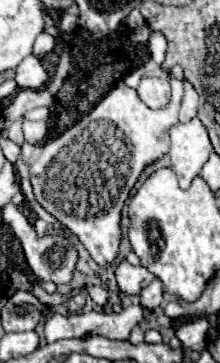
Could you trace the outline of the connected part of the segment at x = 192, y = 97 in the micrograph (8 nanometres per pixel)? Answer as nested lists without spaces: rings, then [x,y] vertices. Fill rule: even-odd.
[[[185,81],[185,95],[183,95],[183,101],[181,101],[181,111],[179,111],[179,121],[185,123],[189,121],[191,117],[197,115],[197,107],[199,107],[199,95],[197,91],[193,89],[193,85],[189,81]]]

